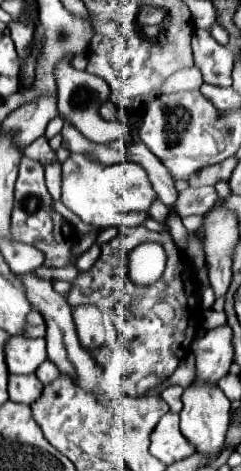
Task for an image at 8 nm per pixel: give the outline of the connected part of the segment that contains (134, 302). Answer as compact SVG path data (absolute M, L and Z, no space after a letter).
M145 225L135 227L135 231L137 245L145 241L157 241L167 251L167 273L163 273L155 285L139 287L129 281L127 255L133 247L125 245L123 237L119 235L101 247L101 257L97 263L89 271L81 271L71 283L71 289L65 293L65 299L71 307L95 305L103 309L106 344L99 351L93 351L93 357L105 369L105 383L109 385L113 398L118 396L118 392L124 392L128 397L141 397L147 389L169 379L181 359L187 355L187 347L191 347L195 339L195 325L199 331L195 289L189 291L183 281L183 275L187 273L187 261L183 253L179 253L169 233L155 233Z

